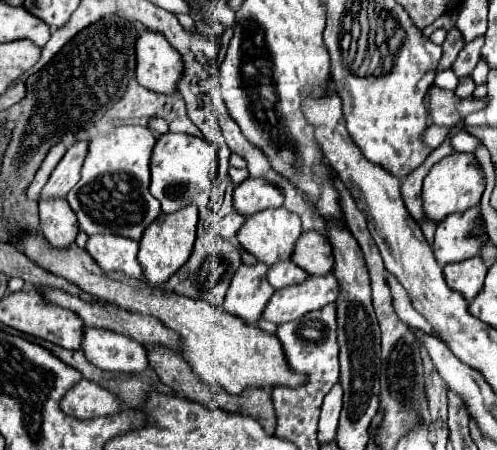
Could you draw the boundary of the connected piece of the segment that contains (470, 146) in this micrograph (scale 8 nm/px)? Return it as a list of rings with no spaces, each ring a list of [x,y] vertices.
[[[458,132],[458,134],[452,138],[451,145],[454,151],[474,154],[476,148],[480,146],[480,140],[474,138],[474,136],[470,136],[468,132]]]

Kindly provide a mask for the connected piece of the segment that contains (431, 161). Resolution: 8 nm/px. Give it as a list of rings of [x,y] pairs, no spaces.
[[[456,130],[450,132],[450,136],[446,138],[446,142],[442,146],[438,146],[414,172],[410,172],[404,180],[402,180],[402,200],[408,208],[408,212],[412,214],[412,218],[416,222],[424,222],[426,220],[426,214],[424,214],[424,208],[422,208],[422,180],[424,176],[428,174],[428,170],[440,162],[440,158],[444,158],[446,154],[452,152],[450,148],[450,138],[456,134]]]

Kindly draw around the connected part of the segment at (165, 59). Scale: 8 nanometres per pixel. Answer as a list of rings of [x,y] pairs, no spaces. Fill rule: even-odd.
[[[142,30],[136,40],[136,56],[136,80],[140,86],[160,94],[176,90],[182,78],[182,60],[160,32]]]

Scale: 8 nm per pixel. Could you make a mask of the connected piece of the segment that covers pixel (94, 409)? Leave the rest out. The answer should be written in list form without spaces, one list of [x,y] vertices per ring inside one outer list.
[[[80,380],[72,390],[60,400],[60,410],[72,418],[88,420],[96,416],[112,416],[120,412],[120,398],[104,390],[96,382]]]

